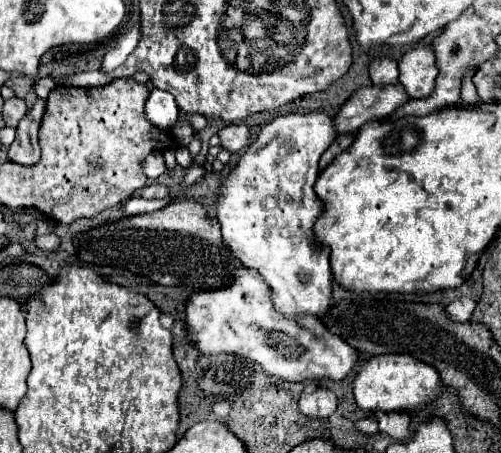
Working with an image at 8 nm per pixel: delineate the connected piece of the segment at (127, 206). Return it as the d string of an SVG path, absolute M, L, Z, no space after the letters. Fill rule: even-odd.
M132 197L132 199L128 199L120 209L122 209L122 215L124 215L124 217L130 217L130 215L142 215L142 213L150 213L150 211L162 209L166 203L168 203L168 199L156 201L156 199Z

